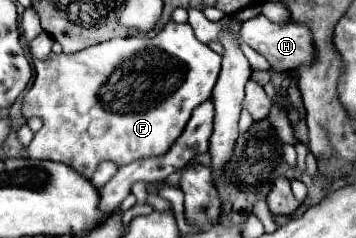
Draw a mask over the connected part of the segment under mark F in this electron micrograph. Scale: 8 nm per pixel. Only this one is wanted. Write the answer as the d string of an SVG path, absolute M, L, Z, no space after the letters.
M169 21L155 37L111 39L71 55L49 55L47 59L33 57L33 67L35 81L23 97L21 113L25 119L39 117L43 127L27 147L27 157L65 163L91 179L101 161L127 165L137 159L165 153L181 135L181 129L185 129L193 109L211 99L221 71L221 55L201 43L189 23Z

